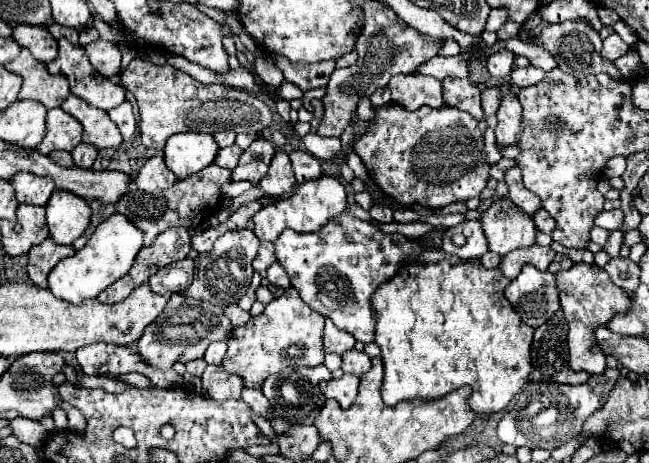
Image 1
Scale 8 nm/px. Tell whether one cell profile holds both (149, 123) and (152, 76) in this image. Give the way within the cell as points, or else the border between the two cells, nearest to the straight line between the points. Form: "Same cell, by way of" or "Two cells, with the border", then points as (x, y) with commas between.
Same cell, by way of (161, 100)

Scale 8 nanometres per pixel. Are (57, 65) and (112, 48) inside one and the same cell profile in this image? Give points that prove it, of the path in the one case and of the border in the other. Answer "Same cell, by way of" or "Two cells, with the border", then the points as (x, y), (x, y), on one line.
Two cells, with the border (84, 48), (86, 55), (88, 55), (90, 61), (93, 63), (94, 69), (97, 69), (100, 75), (106, 76), (107, 78), (116, 79)

